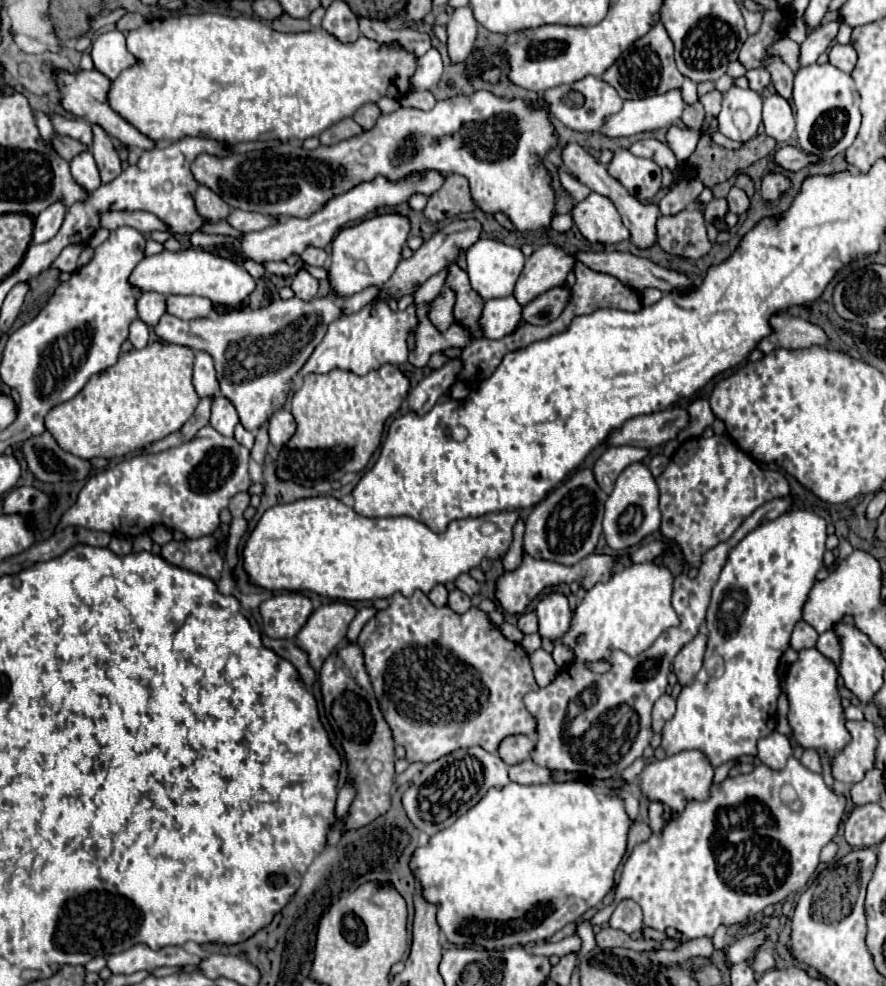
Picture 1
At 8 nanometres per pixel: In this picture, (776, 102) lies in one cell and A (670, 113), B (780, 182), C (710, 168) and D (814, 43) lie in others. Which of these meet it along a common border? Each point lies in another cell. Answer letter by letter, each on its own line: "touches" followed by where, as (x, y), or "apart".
A: apart
B: apart
C: touches (771, 137)
D: apart

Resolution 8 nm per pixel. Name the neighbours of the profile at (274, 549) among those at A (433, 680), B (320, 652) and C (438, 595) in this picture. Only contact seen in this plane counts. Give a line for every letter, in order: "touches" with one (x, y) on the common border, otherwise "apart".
A: touches (410, 595)
B: touches (337, 599)
C: touches (434, 586)

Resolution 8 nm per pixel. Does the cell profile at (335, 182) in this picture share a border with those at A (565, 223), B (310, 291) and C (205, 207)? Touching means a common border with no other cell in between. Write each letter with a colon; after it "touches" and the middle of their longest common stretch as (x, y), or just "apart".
A: touches (550, 221)
B: apart
C: touches (216, 194)

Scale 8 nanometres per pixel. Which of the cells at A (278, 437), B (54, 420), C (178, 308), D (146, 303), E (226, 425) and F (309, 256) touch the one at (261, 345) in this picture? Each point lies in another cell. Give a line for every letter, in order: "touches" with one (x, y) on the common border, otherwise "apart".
A: touches (276, 411)
B: touches (175, 343)
C: touches (189, 318)
D: touches (158, 322)
E: touches (231, 405)
F: apart

